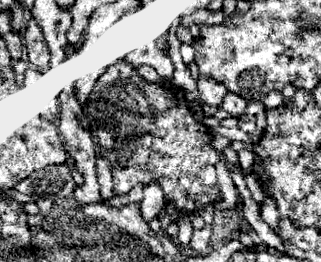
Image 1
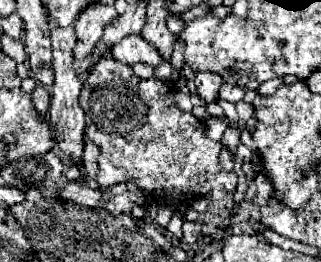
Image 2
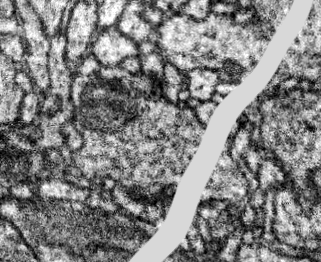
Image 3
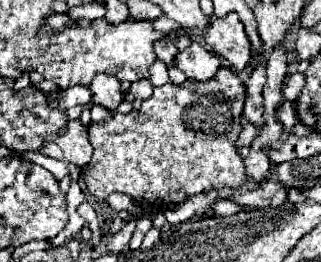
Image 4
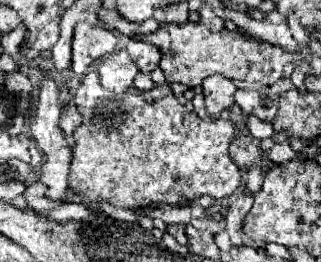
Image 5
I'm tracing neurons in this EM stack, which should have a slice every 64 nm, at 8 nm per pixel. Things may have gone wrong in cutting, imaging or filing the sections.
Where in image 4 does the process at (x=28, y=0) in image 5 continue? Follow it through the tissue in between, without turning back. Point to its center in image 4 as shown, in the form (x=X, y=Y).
(x=276, y=3)

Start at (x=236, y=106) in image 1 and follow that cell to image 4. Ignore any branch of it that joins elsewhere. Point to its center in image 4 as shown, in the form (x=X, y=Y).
(x=80, y=95)

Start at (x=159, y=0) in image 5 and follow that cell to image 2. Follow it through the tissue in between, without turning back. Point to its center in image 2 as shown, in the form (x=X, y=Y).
(x=133, y=22)

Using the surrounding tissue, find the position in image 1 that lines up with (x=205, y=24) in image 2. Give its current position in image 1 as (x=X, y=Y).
(x=209, y=31)

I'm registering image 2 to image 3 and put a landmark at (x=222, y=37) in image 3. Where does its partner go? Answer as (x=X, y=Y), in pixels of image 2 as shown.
(x=227, y=40)

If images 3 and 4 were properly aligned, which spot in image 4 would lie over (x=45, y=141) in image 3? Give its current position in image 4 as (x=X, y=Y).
(x=264, y=148)

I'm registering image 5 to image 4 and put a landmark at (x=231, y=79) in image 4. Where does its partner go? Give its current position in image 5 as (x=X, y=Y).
(x=89, y=79)

